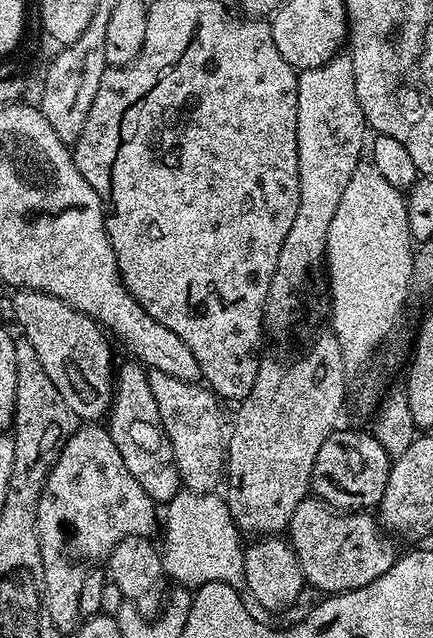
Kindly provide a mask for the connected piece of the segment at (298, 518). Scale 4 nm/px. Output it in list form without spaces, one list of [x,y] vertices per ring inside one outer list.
[[[312,494],[295,506],[287,539],[299,558],[306,585],[318,588],[321,594],[359,590],[387,574],[399,555],[394,537],[383,531],[376,515],[368,511],[338,512]]]

